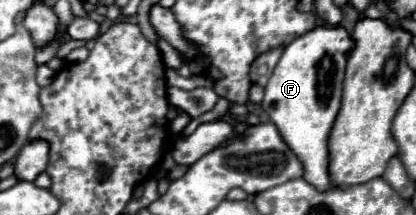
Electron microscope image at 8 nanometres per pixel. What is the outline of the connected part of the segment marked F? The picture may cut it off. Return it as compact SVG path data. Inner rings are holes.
M316 27L306 35L294 39L274 67L262 109L270 121L278 127L284 143L294 151L304 167L304 181L314 185L318 191L332 189L328 173L328 137L342 99L342 79L346 69L346 53L352 49L352 39L342 27Z

